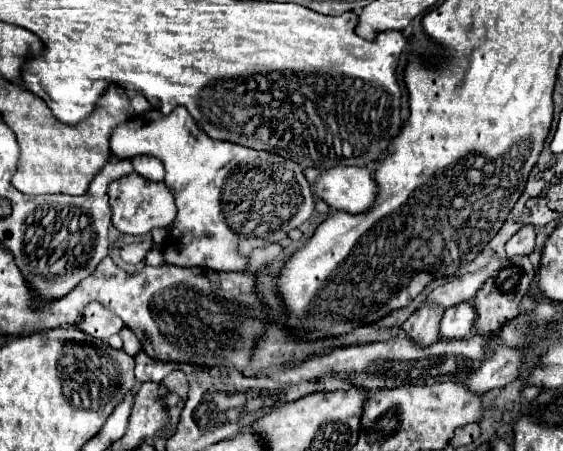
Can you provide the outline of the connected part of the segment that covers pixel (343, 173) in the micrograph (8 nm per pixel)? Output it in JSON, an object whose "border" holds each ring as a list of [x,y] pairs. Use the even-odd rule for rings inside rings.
{"border":[[[334,166],[322,170],[312,184],[314,196],[322,198],[330,208],[360,214],[374,204],[376,184],[368,168],[362,166]]]}

